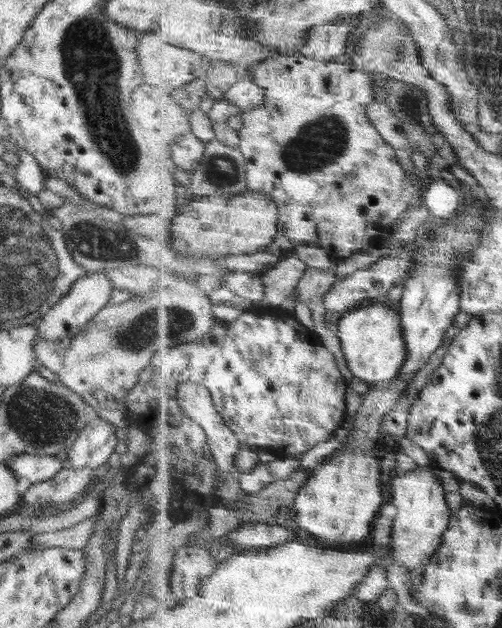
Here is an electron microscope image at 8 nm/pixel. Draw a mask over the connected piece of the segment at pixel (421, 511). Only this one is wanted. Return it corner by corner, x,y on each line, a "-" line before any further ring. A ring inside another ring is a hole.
431,465
407,471
403,477
396,477
392,485
392,503
398,507
398,515
389,556
393,557
395,563
407,567
411,573
419,566
431,563
435,552
443,545
454,513
447,501
447,489
439,476
431,470
433,467

